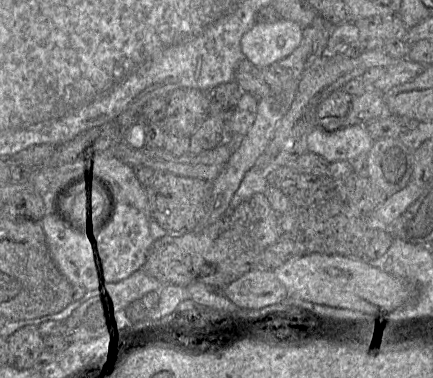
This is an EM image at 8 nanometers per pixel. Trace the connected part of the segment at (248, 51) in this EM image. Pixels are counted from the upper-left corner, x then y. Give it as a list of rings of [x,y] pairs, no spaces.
[[[291,20],[255,23],[241,39],[244,58],[257,67],[269,67],[288,57],[301,43],[303,27]]]

